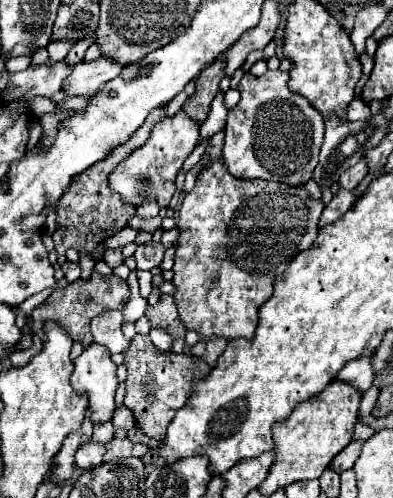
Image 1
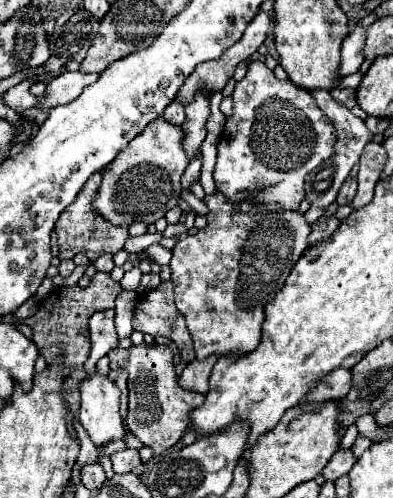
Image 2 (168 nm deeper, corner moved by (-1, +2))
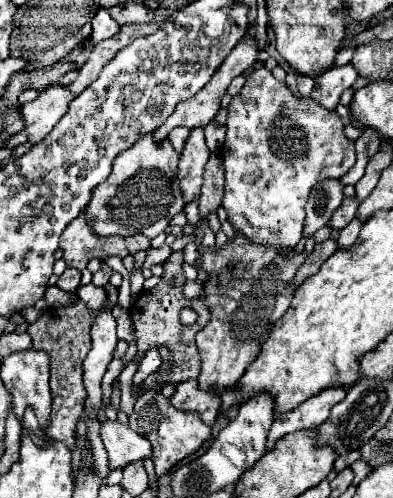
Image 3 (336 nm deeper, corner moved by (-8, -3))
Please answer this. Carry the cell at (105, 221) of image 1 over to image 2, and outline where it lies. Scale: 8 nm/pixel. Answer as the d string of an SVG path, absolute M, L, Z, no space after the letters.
M95 172L87 182L85 182L85 190L81 190L81 194L77 194L75 202L71 206L67 206L61 214L61 218L55 224L55 232L57 232L57 242L59 242L59 258L73 258L75 254L83 252L89 260L97 260L101 254L117 254L119 250L123 250L125 240L129 238L127 234L127 226L113 226L111 222L103 220L99 214L95 214L93 210L93 196L97 192L97 186L101 184L101 172Z

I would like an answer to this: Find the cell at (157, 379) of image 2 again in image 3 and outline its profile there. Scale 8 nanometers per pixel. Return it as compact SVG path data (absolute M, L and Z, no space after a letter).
M156 389L142 391L142 395L138 397L138 401L134 405L128 425L138 435L146 437L152 443L152 459L154 459L156 475L170 471L178 461L182 461L186 455L194 453L212 435L212 427L208 427L198 413L176 411L176 407L170 403L170 399L164 397Z

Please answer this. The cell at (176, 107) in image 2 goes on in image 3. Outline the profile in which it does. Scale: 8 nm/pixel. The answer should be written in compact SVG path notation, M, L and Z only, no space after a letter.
M174 127L174 129L170 131L168 139L170 139L170 143L176 147L176 151L182 151L188 135L190 135L190 129L188 129L188 127Z

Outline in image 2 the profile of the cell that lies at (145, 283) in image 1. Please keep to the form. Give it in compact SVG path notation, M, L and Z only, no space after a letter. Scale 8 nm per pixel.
M134 266L131 270L125 272L120 281L122 289L136 291L141 282L142 276L143 274L140 269L137 266Z

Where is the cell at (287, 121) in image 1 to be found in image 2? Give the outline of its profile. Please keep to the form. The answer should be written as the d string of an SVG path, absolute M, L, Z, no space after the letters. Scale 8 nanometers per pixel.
M255 60L247 74L233 90L233 114L219 140L219 156L215 164L217 190L225 194L233 206L243 200L265 204L269 212L297 210L305 190L305 176L325 158L333 156L337 132L325 112L313 102L313 96L293 82L277 80L273 70Z

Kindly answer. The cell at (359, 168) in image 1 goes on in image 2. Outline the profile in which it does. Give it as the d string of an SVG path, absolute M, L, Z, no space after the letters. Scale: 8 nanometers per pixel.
M347 178L339 190L339 196L337 196L337 204L339 206L345 206L345 204L351 204L353 196L357 192L357 180L355 178Z

